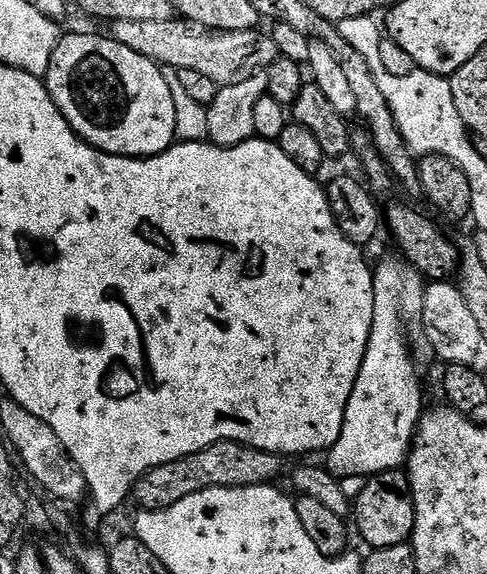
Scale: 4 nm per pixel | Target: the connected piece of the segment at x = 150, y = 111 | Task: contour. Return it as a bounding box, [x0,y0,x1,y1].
[44,32,177,158]

